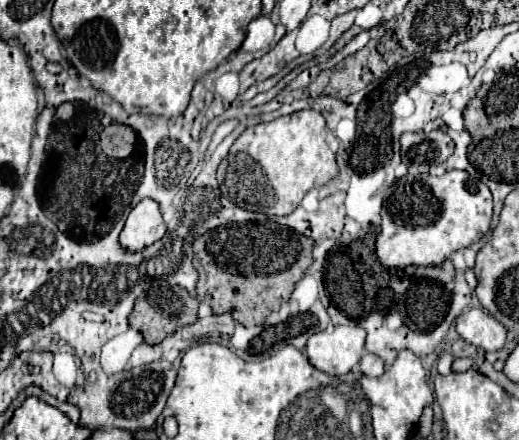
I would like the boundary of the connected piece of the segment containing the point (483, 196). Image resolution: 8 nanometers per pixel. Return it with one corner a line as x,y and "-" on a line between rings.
453,169
441,177
401,177
385,191
377,257
385,267
439,265
451,253
469,247
489,231
491,211
489,187
467,171

